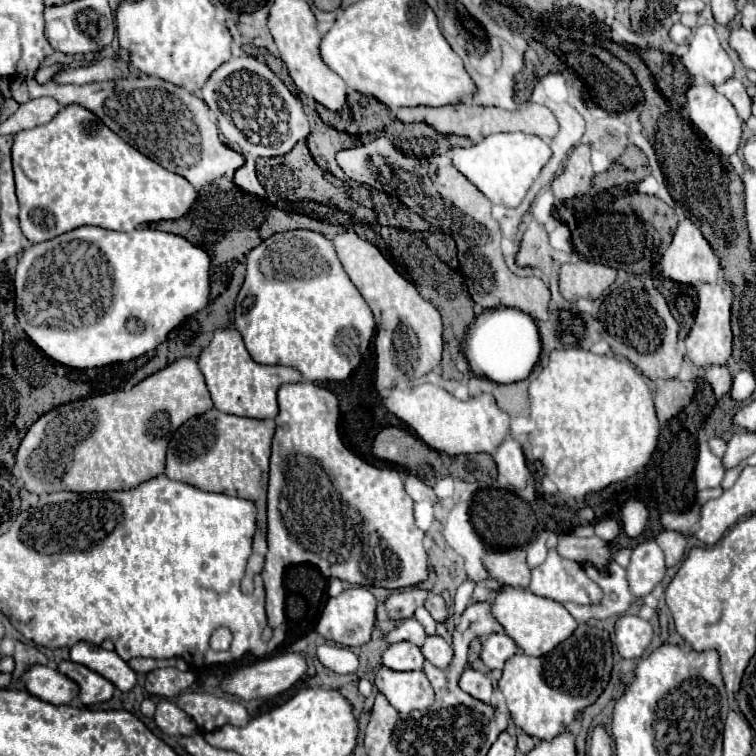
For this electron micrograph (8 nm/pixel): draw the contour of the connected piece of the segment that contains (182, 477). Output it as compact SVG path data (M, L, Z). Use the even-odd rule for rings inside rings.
M209 410L201 416L187 420L171 438L167 450L167 468L165 474L171 480L191 484L205 492L221 492L227 496L239 496L251 500L259 510L257 532L253 538L253 554L247 564L247 572L259 574L265 564L267 554L267 526L265 526L265 508L267 508L267 482L269 482L269 456L271 440L275 434L273 420L253 420L223 414L219 410Z

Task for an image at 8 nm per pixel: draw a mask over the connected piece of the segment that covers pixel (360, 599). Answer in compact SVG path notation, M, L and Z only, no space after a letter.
M365 586L347 588L337 598L329 598L329 602L321 614L321 620L317 624L317 632L323 638L327 638L339 646L345 646L345 648L363 646L371 640L371 632L375 626L375 608L377 608L377 600Z

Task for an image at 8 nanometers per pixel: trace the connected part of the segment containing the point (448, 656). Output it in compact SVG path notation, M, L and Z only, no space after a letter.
M429 636L421 648L423 656L427 662L431 662L437 668L445 668L449 666L449 662L453 660L453 648L451 644L447 644L441 636Z

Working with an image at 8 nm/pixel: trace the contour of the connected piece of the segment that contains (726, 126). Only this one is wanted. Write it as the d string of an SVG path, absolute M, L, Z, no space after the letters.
M693 82L687 90L687 110L693 124L709 138L721 154L731 156L741 146L743 120L737 116L733 104L717 94L711 84Z

